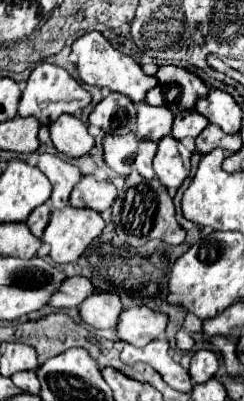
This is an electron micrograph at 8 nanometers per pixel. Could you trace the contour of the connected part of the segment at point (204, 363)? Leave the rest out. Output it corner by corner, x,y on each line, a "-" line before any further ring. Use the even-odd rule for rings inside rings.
196,351
192,355
192,363
190,363
190,377
194,383
206,383
208,379
212,379
218,371
218,357
214,351

